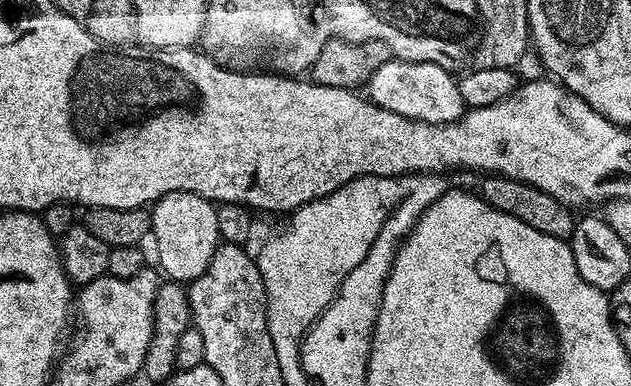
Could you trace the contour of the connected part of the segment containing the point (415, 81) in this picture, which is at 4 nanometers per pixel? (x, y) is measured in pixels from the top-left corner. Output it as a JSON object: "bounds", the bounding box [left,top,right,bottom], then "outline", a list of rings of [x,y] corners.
{"bounds":[368,60,464,126],"outline":[[[392,60],[384,64],[384,68],[378,68],[369,80],[368,97],[376,105],[388,108],[388,112],[437,126],[454,122],[464,113],[464,103],[455,75],[431,62]]]}

